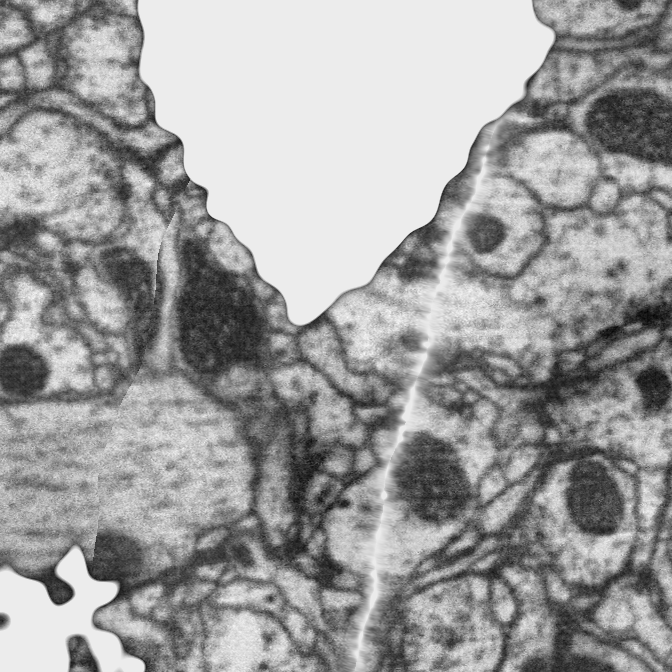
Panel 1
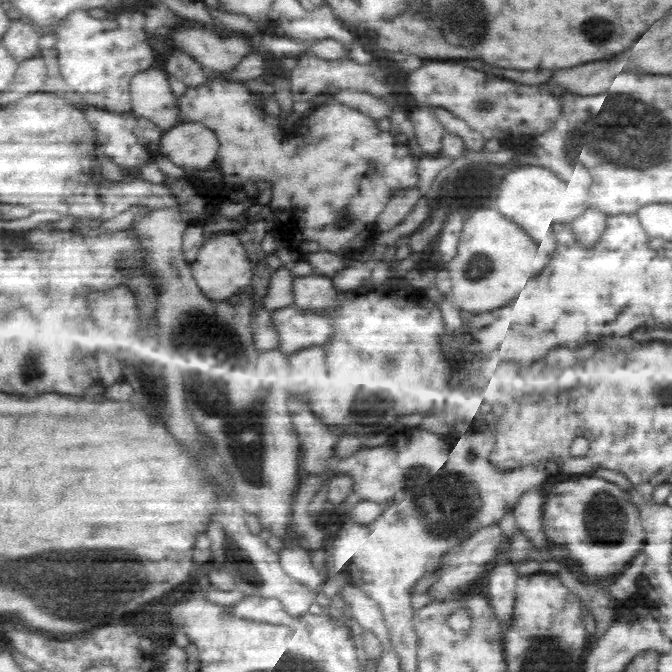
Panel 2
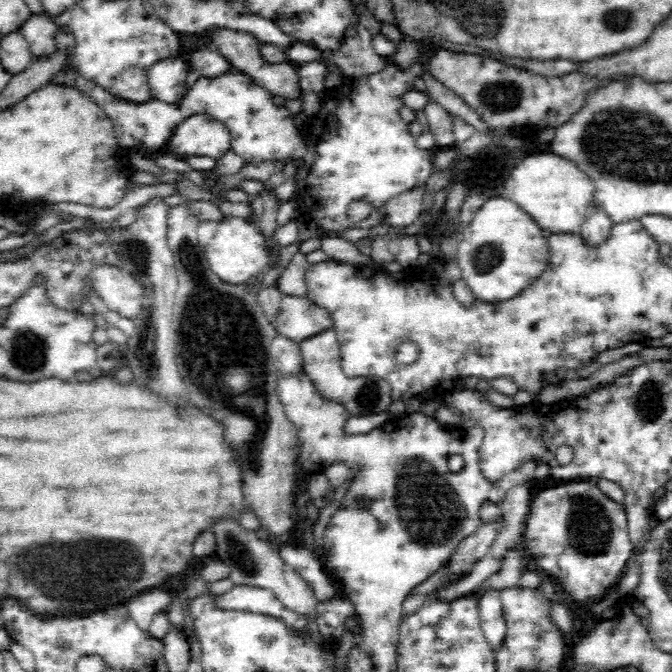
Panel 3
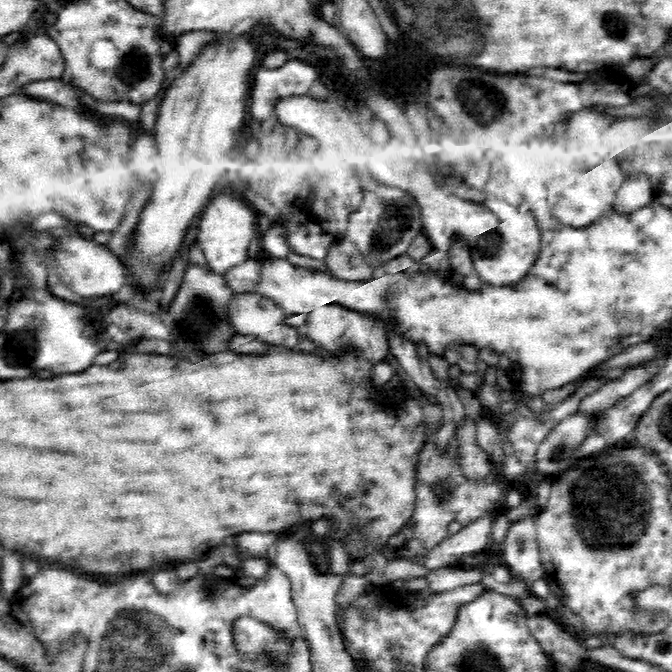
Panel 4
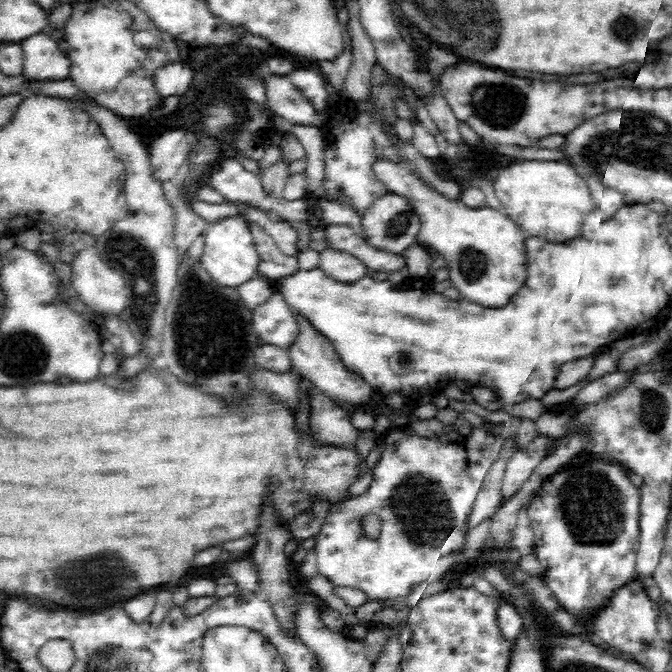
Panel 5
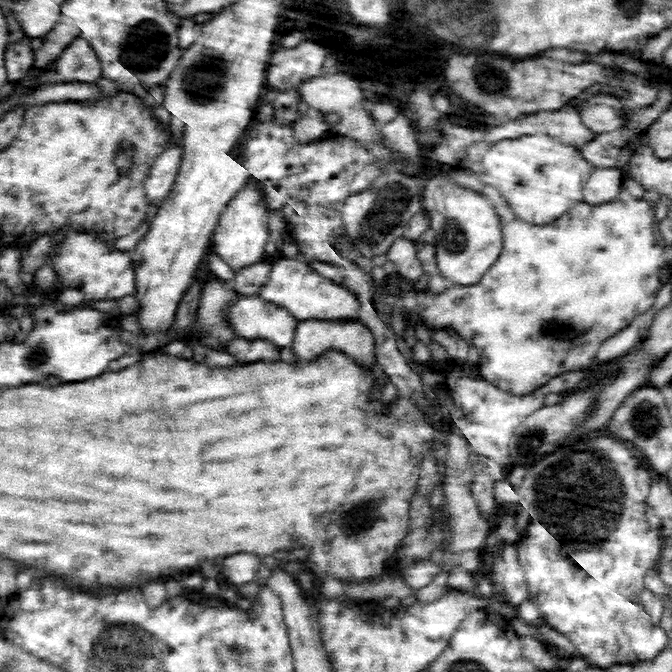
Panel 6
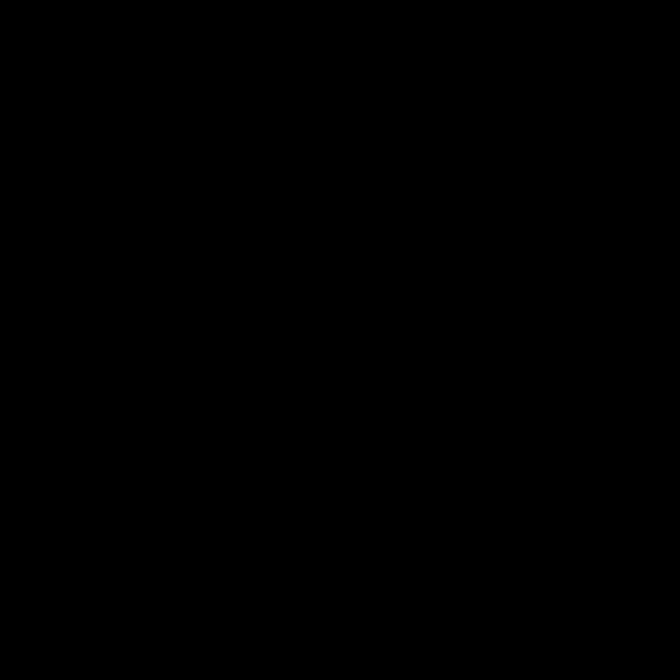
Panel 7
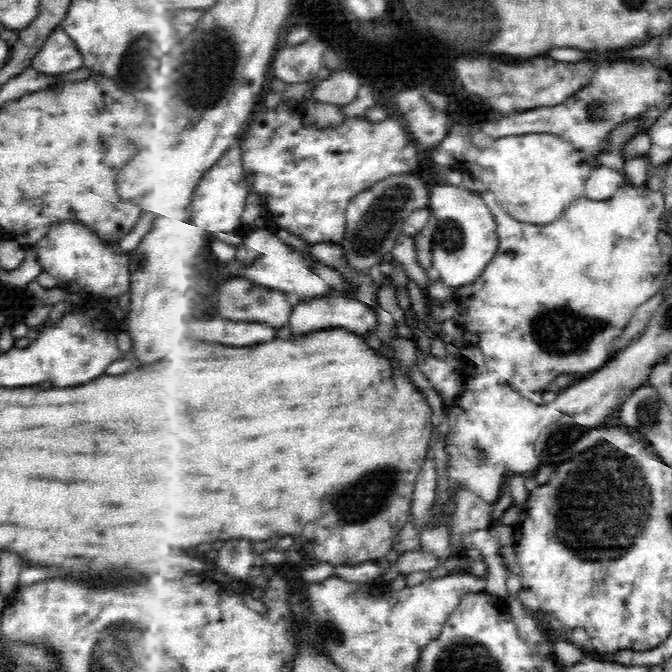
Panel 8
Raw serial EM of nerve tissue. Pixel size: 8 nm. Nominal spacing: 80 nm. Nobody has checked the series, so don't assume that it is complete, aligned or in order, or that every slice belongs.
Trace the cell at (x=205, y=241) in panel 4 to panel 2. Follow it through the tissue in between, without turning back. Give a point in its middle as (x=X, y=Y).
(x=223, y=271)

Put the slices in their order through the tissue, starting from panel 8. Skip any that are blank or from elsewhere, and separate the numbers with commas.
8, 6, 4, 5, 1, 3, 2

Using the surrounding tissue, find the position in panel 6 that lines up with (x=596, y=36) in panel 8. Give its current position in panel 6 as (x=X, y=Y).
(x=595, y=38)

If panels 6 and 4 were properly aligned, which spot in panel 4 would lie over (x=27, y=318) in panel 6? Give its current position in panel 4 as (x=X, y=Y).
(x=10, y=311)

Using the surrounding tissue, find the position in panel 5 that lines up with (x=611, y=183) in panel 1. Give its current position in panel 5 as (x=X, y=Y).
(x=609, y=196)

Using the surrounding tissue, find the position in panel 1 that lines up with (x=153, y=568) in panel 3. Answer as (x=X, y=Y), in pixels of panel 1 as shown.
(x=154, y=563)

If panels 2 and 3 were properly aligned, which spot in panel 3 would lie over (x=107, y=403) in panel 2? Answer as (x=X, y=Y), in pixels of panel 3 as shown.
(x=104, y=392)

